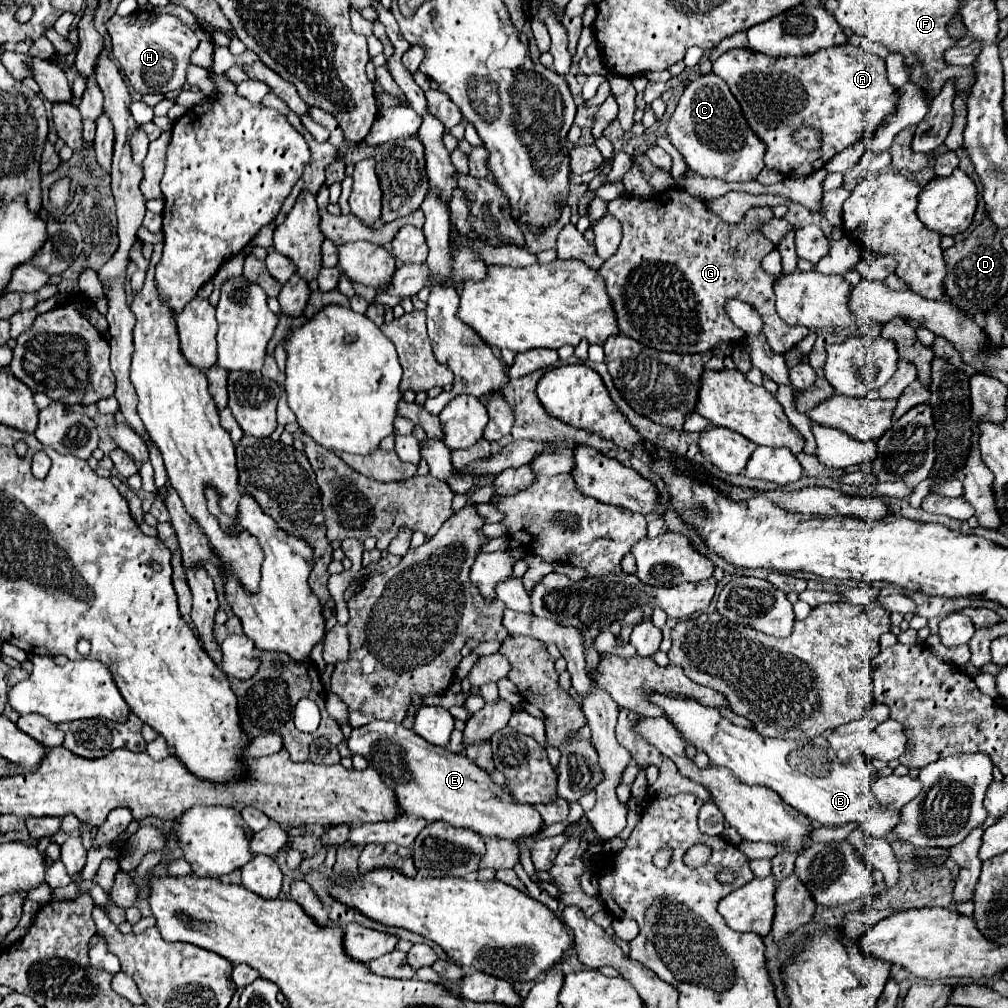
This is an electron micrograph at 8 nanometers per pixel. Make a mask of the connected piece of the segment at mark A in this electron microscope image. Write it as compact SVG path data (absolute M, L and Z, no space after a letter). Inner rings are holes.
M850 43L804 57L780 59L750 49L728 49L712 63L712 71L730 85L750 129L766 143L764 165L786 177L812 175L868 131L876 133L894 115L900 95L886 79L884 61ZM798 127L818 127L822 131L822 147L818 151L800 147L790 135Z

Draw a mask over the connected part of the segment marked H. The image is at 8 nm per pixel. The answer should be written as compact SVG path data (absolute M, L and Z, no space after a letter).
M138 9L128 17L110 17L106 23L106 31L112 39L112 55L128 77L134 91L146 95L182 89L182 85L186 83L190 53L198 47L198 37L178 17Z

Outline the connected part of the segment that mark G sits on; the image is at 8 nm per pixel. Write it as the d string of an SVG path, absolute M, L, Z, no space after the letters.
M672 187L650 199L636 199L630 195L618 197L608 203L606 213L622 223L624 237L616 255L602 263L600 275L604 277L606 291L616 311L620 333L626 337L636 339L646 347L674 353L706 353L722 339L738 343L742 339L742 331L724 311L724 303L730 297L744 299L762 313L764 333L776 353L790 351L810 333L808 327L790 327L774 311L776 277L766 273L760 265L762 259L776 249L776 245L762 235L762 227L774 219L770 207L752 207L740 223L732 225L710 211L702 197L690 195L680 187Z

